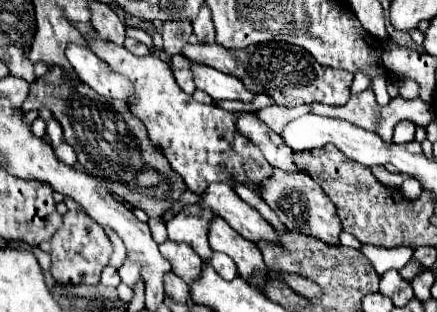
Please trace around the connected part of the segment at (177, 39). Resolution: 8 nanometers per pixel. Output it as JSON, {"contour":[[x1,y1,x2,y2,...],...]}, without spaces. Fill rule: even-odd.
{"contour":[[165,22,161,26,161,34,163,34,163,44,165,44,163,52,171,58,175,54,181,54,193,30,189,22]]}

